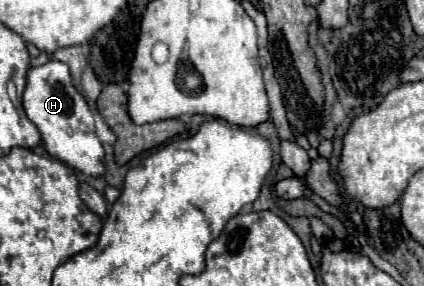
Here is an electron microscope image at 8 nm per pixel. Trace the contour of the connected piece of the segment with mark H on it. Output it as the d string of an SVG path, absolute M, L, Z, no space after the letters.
M47 61L45 65L31 67L27 71L27 85L23 91L23 109L27 117L35 123L41 133L43 147L47 153L69 167L81 171L83 175L103 175L103 145L95 133L95 119L81 97L81 93L73 87L69 67L61 61Z

